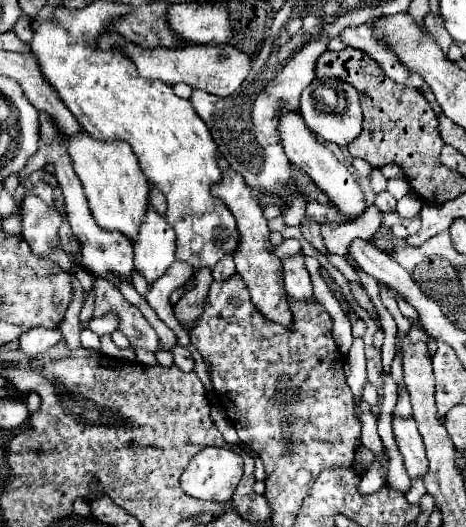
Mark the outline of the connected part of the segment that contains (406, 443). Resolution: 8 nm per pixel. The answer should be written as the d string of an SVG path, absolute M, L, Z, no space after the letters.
M395 415L393 417L393 433L395 433L395 441L403 455L409 477L411 479L423 477L427 473L427 457L425 457L423 439L417 431L415 421L411 417L403 419L403 417Z

